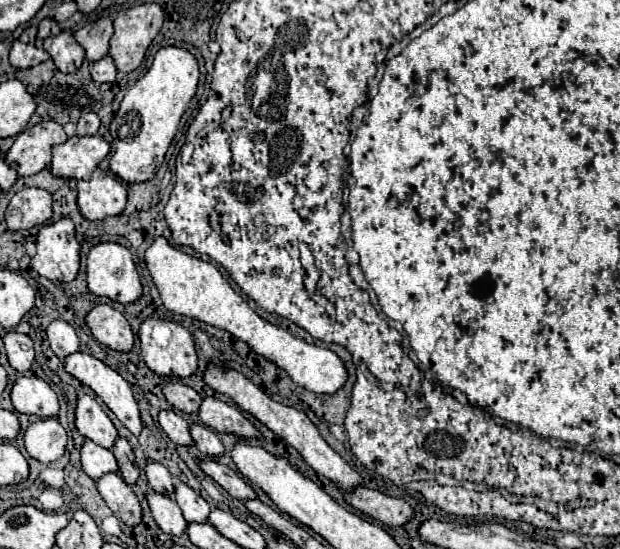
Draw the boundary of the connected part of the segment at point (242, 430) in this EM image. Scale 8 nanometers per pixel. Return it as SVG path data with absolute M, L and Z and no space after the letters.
M205 398L199 408L199 418L205 426L221 432L221 434L233 434L237 438L261 438L261 432L255 428L251 420L243 416L243 412L235 406L229 406L215 398Z

